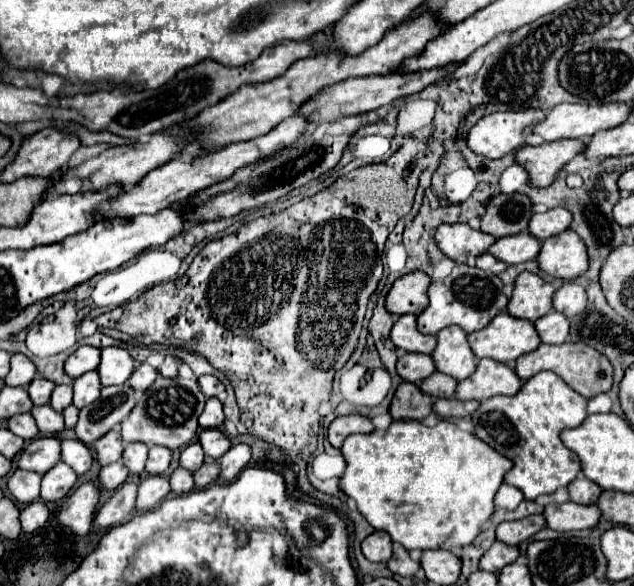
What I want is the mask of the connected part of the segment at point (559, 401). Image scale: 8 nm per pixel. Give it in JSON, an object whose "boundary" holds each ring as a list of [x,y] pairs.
{"boundary":[[[541,371],[525,381],[517,395],[497,395],[481,401],[477,411],[471,413],[473,435],[513,461],[513,469],[505,473],[505,483],[521,489],[525,499],[535,501],[539,495],[549,495],[559,487],[567,487],[579,475],[579,459],[561,443],[559,433],[565,427],[583,423],[587,417],[585,405],[587,401],[579,393],[573,393],[561,377]]]}

